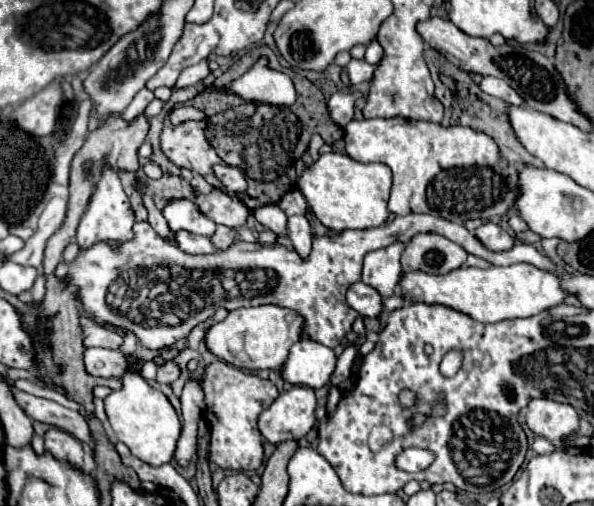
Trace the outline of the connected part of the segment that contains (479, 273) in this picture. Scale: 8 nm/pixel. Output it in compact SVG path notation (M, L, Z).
M516 263L508 267L492 265L488 269L462 265L460 269L454 269L446 275L406 271L400 279L400 289L408 301L442 303L470 315L480 323L498 323L514 317L532 317L550 307L562 305L564 297L568 295L568 291L562 289L560 277L556 273L528 263Z

